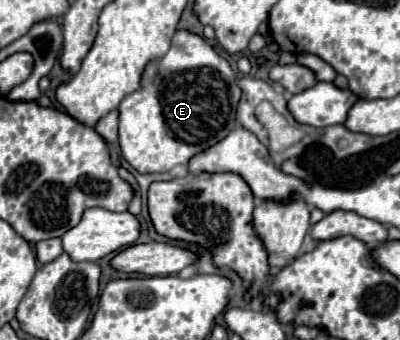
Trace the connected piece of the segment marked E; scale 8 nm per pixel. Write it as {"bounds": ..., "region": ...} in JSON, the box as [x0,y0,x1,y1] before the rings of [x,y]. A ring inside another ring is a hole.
{"bounds":[119,30,241,174],"region":[[[177,30],[171,48],[159,60],[151,60],[141,76],[141,88],[125,96],[119,104],[119,144],[123,158],[139,174],[169,172],[175,166],[187,166],[189,158],[235,130],[235,110],[241,98],[231,64],[221,58],[201,36],[189,30]]]}

